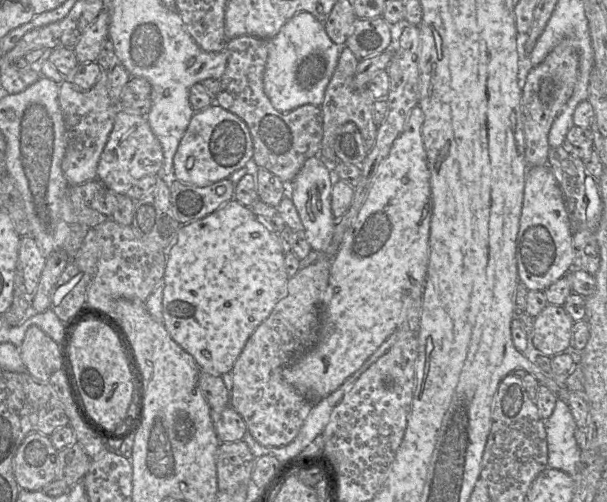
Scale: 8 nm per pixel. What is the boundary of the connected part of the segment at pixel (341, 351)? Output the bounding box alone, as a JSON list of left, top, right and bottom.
[286,106,433,403]

